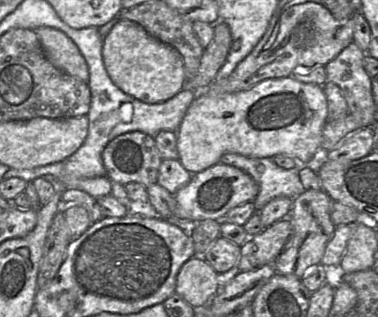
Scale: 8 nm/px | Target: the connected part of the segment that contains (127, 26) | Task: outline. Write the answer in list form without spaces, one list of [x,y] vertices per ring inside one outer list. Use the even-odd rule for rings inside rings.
[[[119,20],[103,42],[103,63],[111,81],[125,94],[146,104],[165,102],[185,86],[183,60],[179,52],[151,37],[141,26]]]

